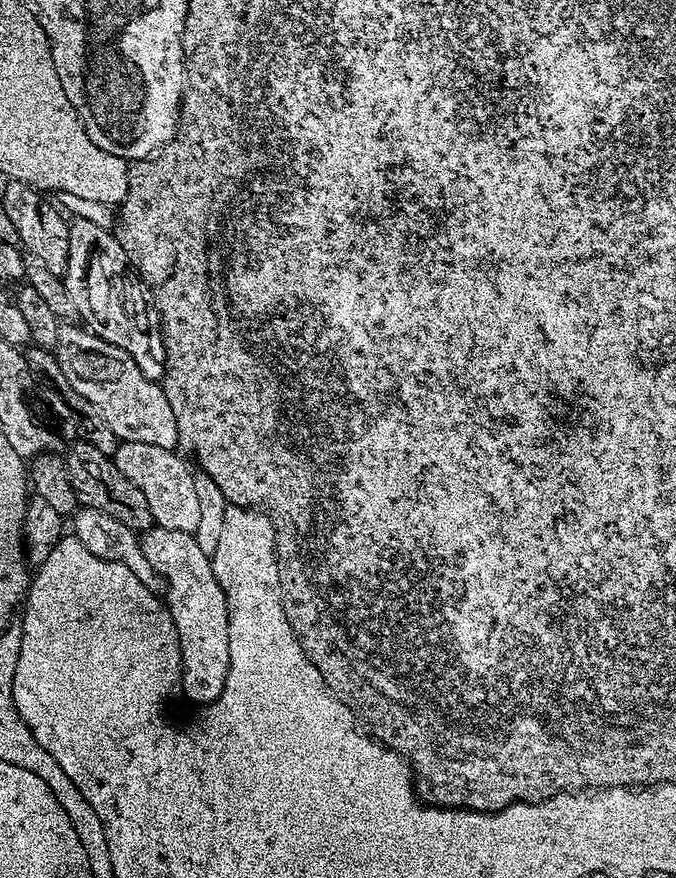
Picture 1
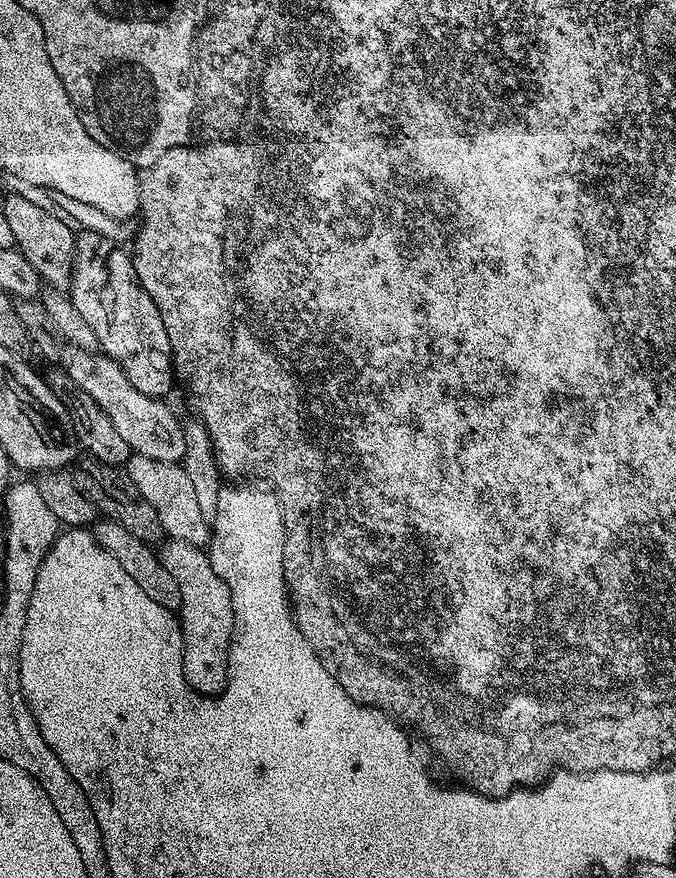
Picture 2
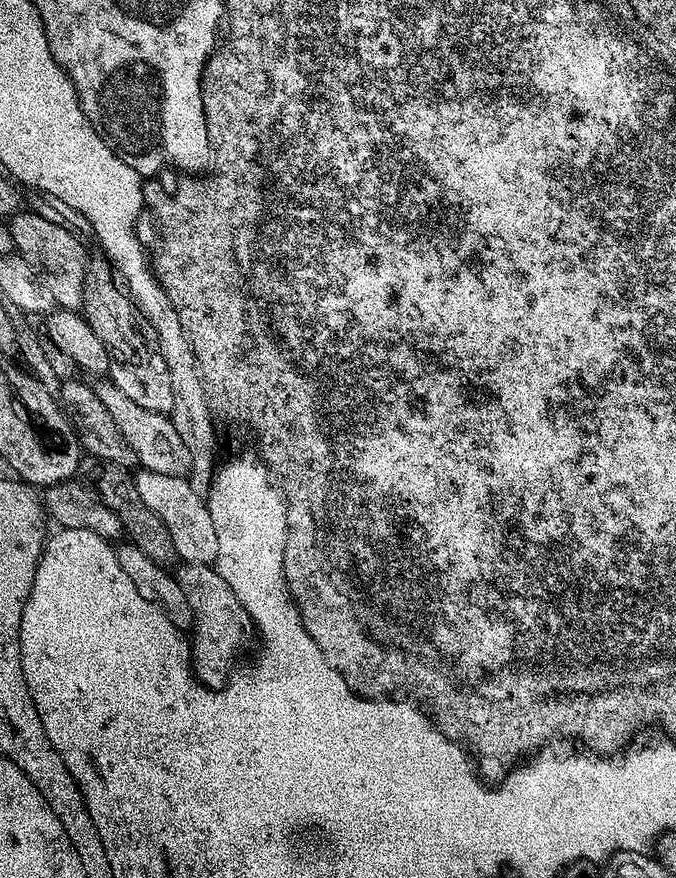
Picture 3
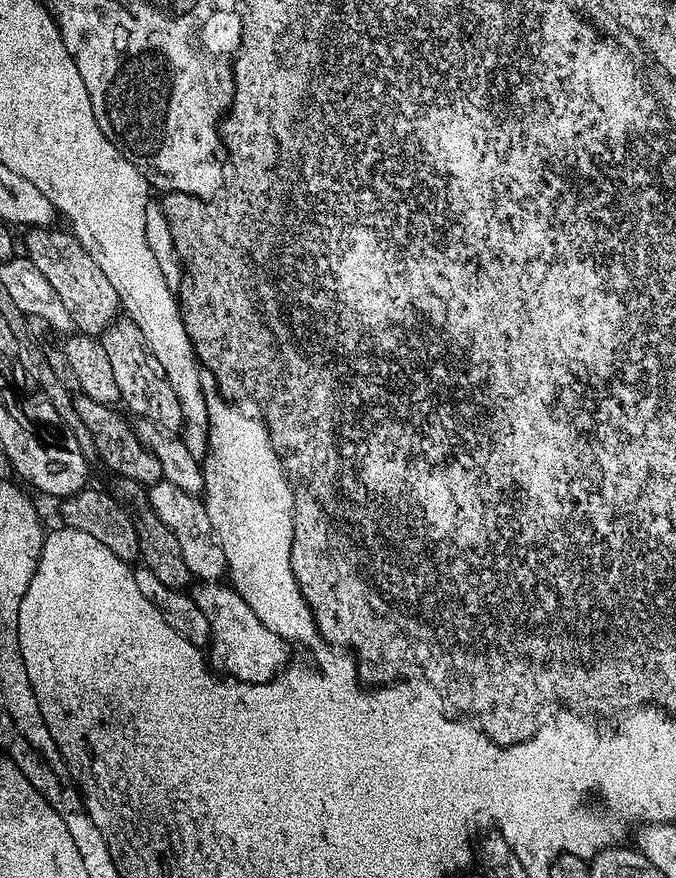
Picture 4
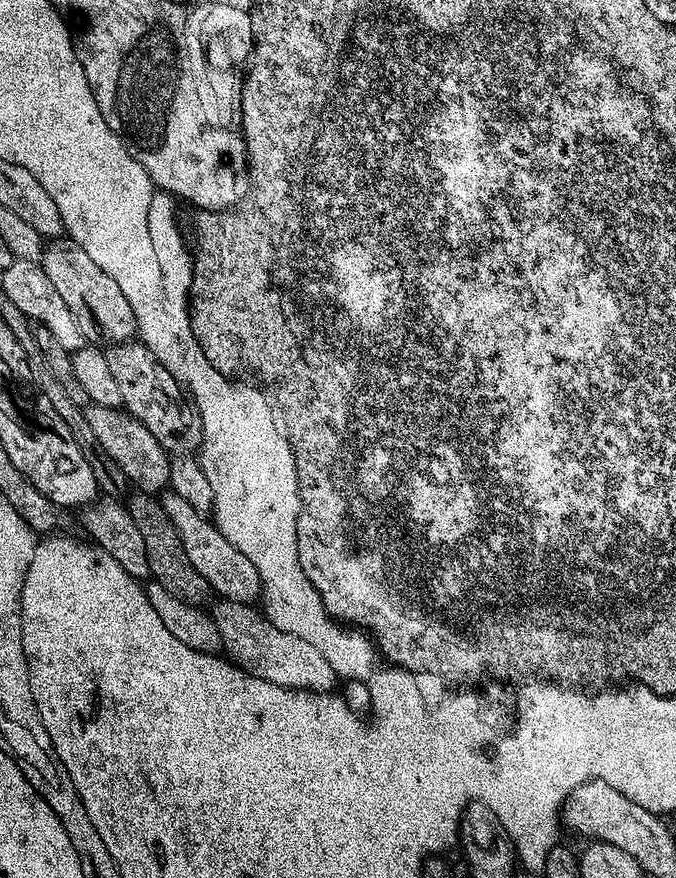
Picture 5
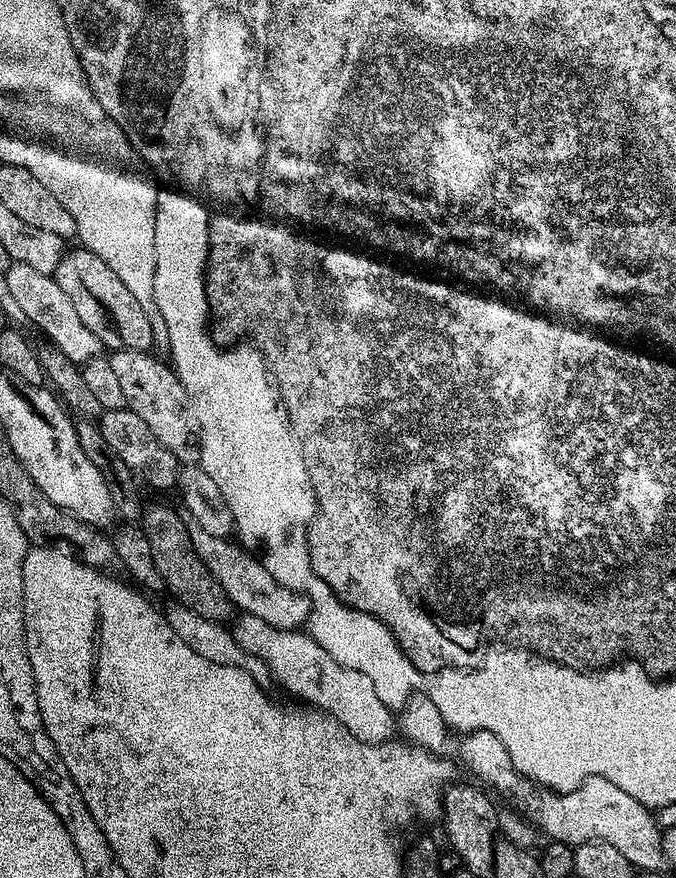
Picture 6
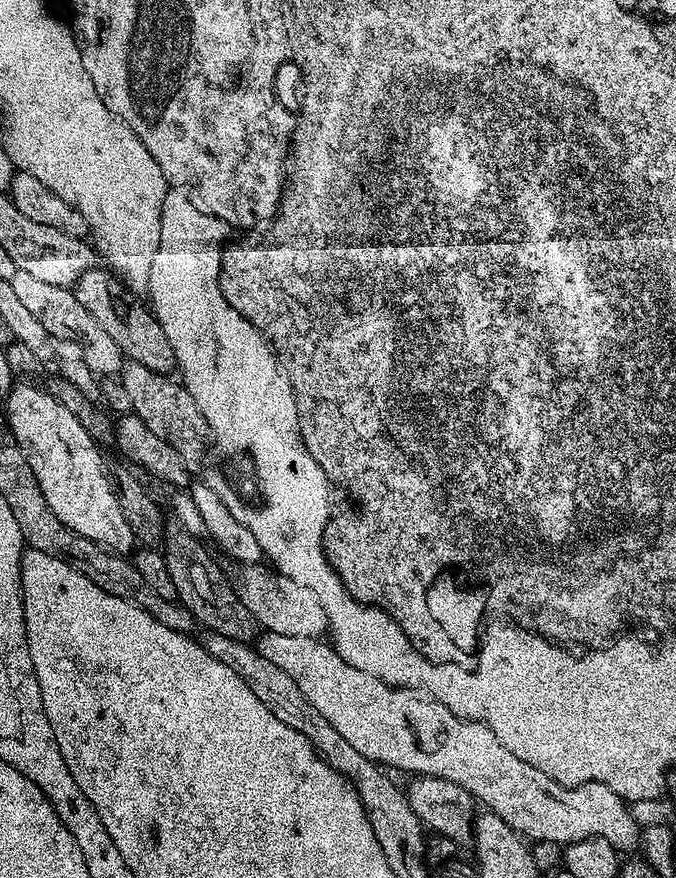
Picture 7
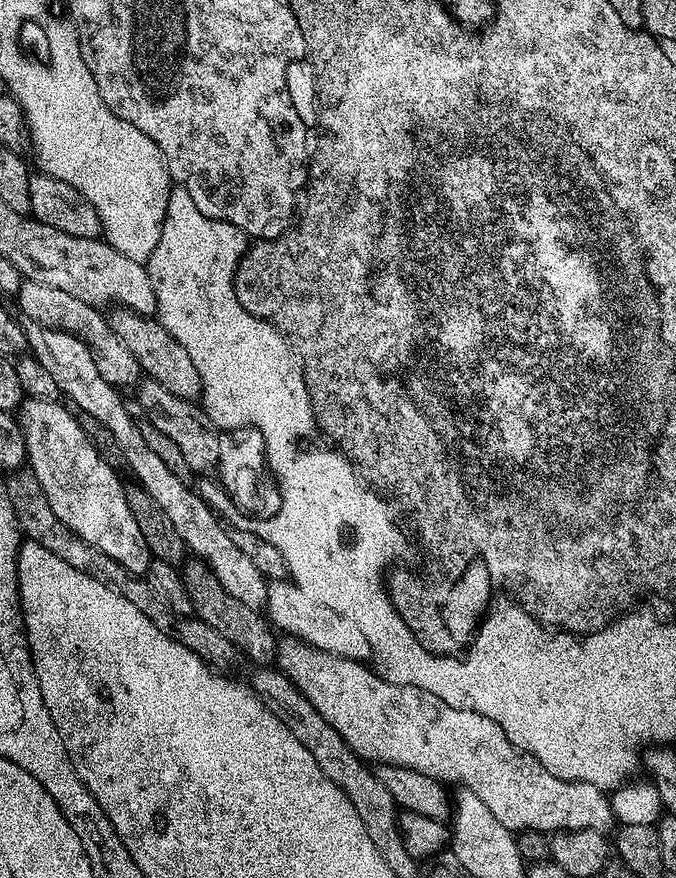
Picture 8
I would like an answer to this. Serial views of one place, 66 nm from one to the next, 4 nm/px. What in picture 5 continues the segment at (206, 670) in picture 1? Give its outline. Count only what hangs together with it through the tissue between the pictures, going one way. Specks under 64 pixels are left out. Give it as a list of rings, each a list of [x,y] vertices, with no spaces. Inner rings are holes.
[[[223,598],[217,599],[210,608],[212,620],[218,626],[218,634],[220,635],[220,643],[223,651],[229,652],[231,659],[235,661],[239,667],[243,668],[250,676],[255,676],[258,680],[265,680],[279,688],[294,688],[305,692],[323,692],[331,693],[332,688],[338,683],[336,672],[332,668],[332,664],[324,657],[320,645],[312,643],[307,635],[299,636],[299,631],[289,630],[287,627],[273,624],[271,619],[263,611],[259,612],[259,607],[251,604],[243,604],[242,602],[234,602]]]

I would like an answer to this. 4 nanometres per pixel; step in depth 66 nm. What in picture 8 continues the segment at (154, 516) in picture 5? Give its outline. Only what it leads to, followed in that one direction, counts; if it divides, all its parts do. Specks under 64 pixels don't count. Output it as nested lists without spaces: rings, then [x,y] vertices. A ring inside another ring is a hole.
[[[192,558],[183,565],[184,585],[190,594],[194,616],[207,626],[213,627],[230,642],[237,653],[245,652],[260,666],[267,665],[276,659],[277,633],[271,623],[257,609],[246,606],[246,602],[238,602],[231,594],[226,594],[226,586],[218,582],[218,578],[202,561]]]

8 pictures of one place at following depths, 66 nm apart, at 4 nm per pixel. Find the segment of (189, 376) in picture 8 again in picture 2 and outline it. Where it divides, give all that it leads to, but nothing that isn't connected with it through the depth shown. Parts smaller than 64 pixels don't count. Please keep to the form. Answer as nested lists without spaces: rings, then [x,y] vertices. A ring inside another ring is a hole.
[[[5,195],[2,210],[16,239],[16,248],[34,266],[41,281],[49,289],[68,290],[71,286],[72,271],[76,265],[77,233],[68,220],[56,218],[41,207],[34,206],[27,198],[15,195]]]

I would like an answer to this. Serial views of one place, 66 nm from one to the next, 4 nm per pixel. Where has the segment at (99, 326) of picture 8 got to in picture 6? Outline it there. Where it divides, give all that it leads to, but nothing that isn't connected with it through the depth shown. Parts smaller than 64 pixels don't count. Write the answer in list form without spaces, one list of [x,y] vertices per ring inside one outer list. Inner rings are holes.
[[[15,262],[3,275],[6,278],[6,286],[10,286],[10,294],[14,297],[14,302],[18,302],[22,314],[26,314],[28,324],[31,327],[41,328],[48,335],[47,343],[51,347],[66,354],[66,358],[73,360],[77,366],[84,366],[101,355],[100,340],[82,322],[82,318],[78,318],[78,310],[74,310],[70,298],[66,298],[62,286],[58,286],[55,278],[42,274],[31,266]]]

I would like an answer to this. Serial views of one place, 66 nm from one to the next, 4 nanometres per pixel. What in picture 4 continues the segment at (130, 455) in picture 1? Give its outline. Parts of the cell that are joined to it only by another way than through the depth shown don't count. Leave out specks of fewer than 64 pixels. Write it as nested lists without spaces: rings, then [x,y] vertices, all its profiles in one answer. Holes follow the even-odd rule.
[[[160,480],[148,488],[148,501],[153,510],[166,522],[170,534],[178,538],[178,547],[182,550],[182,558],[186,558],[186,566],[191,570],[193,577],[200,582],[216,582],[225,575],[228,563],[226,554],[216,537],[214,526],[210,526],[210,514],[206,514],[206,506],[200,496],[186,494],[174,482]]]

